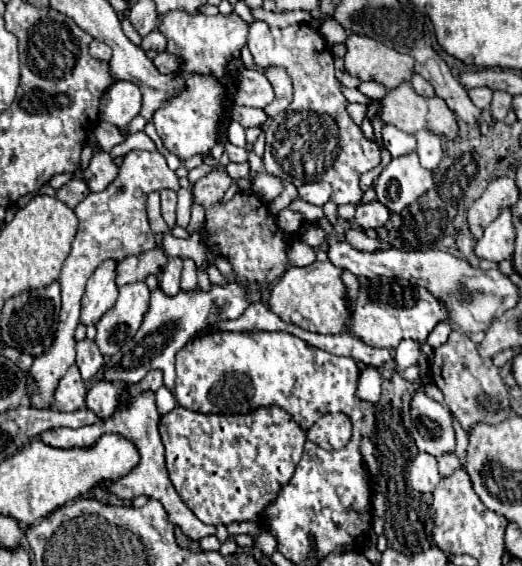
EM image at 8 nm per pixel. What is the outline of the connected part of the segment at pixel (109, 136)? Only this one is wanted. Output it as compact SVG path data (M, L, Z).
M103 122L93 130L93 136L97 140L99 150L105 150L105 152L109 152L115 144L123 142L123 136L119 136L119 132L115 132L115 128L111 128L109 124L103 124Z

